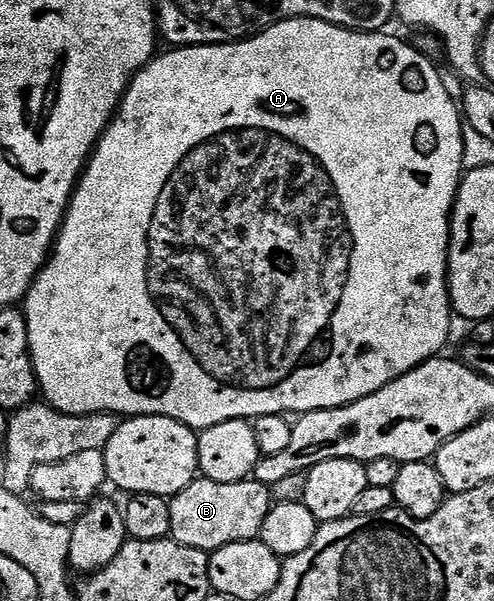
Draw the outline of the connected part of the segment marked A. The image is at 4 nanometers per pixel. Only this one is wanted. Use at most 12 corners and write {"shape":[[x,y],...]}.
{"shape":[[296,17],[133,77],[23,298],[67,415],[449,341],[463,114]]}

